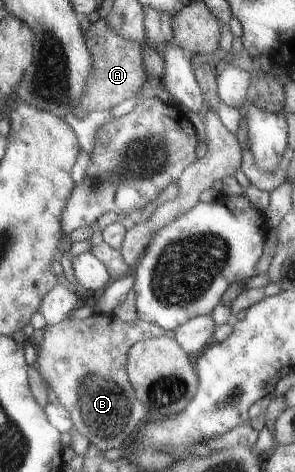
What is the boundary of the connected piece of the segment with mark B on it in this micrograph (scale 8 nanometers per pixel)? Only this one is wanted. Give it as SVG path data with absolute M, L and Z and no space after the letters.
M91 313L83 319L67 317L57 324L46 325L42 334L43 338L36 347L36 359L33 366L40 374L45 386L57 398L57 404L68 412L72 429L77 430L89 441L89 444L101 452L126 445L135 431L143 424L143 416L145 416L145 408L141 402L135 400L133 389L127 380L125 370L127 350L138 340L163 336L165 330L139 319L122 322L114 314L107 316L107 314Z

